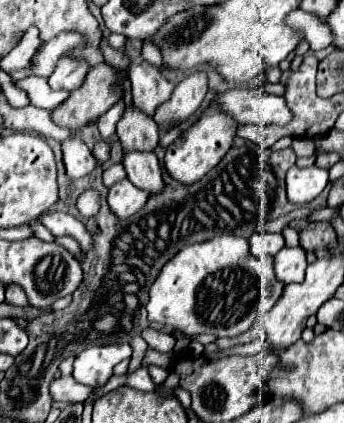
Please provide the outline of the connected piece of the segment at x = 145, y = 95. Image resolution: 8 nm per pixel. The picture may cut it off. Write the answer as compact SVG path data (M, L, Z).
M127 39L127 55L131 57L131 69L129 69L129 81L133 89L133 105L143 111L145 115L153 117L157 107L165 101L169 101L173 93L173 83L169 83L155 65L149 65L139 55L141 41Z

